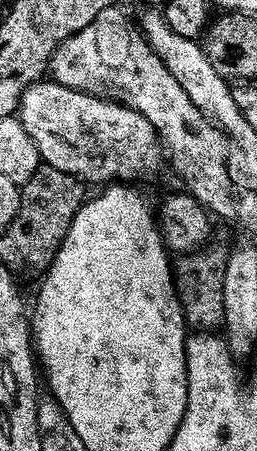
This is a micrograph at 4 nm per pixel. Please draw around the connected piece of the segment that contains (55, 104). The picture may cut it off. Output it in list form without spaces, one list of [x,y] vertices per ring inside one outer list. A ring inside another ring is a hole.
[[[50,78],[38,80],[27,87],[17,115],[25,130],[29,130],[29,138],[33,138],[40,161],[57,170],[65,170],[65,174],[73,174],[84,182],[92,180],[98,186],[108,182],[135,182],[138,176],[151,176],[165,164],[165,149],[159,143],[159,135],[142,114],[114,100],[61,86]]]

